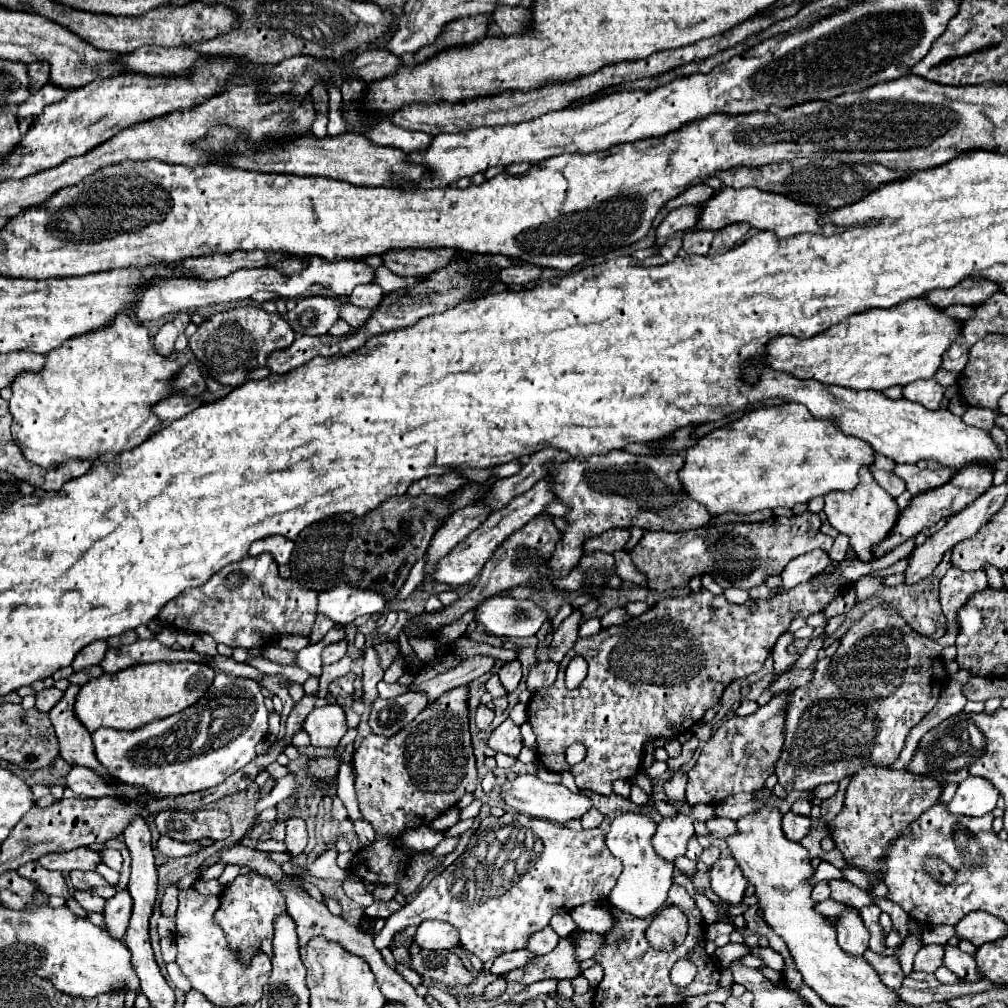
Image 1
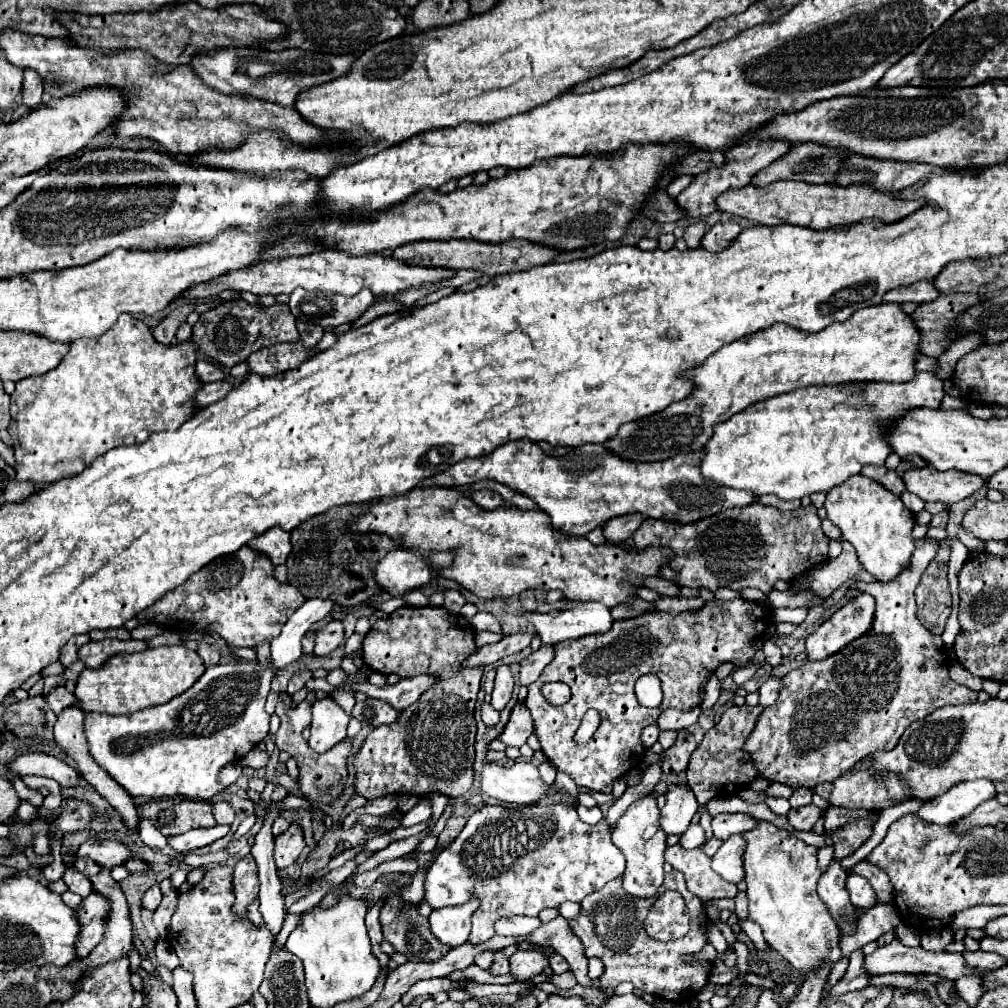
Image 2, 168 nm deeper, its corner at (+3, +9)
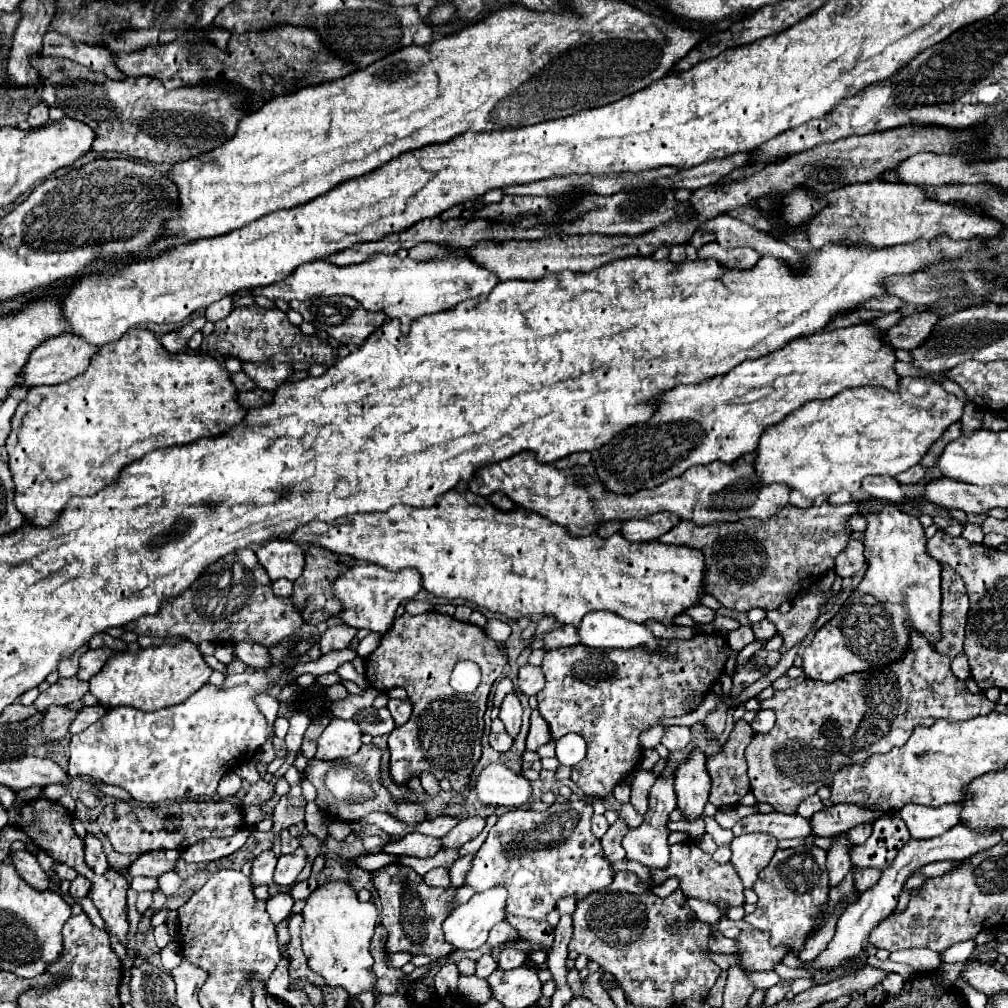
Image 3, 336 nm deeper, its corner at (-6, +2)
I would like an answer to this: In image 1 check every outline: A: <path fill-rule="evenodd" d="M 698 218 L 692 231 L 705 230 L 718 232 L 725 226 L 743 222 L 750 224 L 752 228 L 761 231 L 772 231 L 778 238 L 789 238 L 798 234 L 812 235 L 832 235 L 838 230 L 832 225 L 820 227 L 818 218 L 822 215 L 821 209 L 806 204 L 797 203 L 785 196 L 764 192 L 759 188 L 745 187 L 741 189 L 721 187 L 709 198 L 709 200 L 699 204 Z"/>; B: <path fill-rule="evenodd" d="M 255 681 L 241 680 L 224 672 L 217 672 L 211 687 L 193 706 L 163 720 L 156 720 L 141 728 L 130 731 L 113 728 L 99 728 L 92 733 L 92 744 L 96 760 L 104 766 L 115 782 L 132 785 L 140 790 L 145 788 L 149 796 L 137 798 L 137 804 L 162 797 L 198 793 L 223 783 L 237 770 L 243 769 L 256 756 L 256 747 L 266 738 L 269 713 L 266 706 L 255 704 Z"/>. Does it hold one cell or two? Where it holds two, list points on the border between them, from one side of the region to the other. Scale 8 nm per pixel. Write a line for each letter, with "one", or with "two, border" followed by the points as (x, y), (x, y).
A: one
B: one

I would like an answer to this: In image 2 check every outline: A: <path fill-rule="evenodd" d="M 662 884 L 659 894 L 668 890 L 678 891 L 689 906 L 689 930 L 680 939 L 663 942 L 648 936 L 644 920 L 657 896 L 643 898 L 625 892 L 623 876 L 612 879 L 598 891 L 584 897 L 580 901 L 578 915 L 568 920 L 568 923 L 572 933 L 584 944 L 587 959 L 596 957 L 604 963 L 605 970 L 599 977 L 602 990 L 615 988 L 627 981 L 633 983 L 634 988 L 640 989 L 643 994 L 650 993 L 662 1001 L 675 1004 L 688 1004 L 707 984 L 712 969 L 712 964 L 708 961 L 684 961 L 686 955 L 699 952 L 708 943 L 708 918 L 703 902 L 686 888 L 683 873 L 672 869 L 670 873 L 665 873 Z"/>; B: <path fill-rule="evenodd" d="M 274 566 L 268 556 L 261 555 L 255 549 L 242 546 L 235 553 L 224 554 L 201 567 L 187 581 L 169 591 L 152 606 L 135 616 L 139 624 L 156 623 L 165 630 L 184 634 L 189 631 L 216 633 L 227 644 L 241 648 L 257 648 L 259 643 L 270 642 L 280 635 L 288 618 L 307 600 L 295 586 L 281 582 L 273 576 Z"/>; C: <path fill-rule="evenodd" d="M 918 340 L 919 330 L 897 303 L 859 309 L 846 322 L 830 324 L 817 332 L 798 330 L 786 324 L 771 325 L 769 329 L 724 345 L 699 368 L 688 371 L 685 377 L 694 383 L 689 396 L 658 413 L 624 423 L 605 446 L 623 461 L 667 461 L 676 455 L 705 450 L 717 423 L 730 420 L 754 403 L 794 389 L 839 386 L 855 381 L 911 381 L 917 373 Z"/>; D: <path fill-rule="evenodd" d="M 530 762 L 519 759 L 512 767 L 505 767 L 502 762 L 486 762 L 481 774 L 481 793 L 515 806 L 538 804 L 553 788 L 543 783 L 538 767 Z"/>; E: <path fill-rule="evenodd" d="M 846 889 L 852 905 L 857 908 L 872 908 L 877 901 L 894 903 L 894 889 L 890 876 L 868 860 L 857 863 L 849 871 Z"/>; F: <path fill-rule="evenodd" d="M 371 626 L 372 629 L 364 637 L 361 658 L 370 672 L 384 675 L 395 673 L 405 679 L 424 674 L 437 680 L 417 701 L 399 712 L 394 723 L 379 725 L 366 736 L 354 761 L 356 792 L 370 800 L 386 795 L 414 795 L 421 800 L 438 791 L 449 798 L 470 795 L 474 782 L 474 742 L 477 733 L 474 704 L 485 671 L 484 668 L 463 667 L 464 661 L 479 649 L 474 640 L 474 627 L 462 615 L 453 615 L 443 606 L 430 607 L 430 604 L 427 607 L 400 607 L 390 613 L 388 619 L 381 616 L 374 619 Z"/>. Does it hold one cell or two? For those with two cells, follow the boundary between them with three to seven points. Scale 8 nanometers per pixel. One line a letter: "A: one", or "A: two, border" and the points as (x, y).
A: one
B: one
C: one
D: one
E: two, border (849, 874), (851, 872), (861, 874), (873, 888), (877, 900)
F: one

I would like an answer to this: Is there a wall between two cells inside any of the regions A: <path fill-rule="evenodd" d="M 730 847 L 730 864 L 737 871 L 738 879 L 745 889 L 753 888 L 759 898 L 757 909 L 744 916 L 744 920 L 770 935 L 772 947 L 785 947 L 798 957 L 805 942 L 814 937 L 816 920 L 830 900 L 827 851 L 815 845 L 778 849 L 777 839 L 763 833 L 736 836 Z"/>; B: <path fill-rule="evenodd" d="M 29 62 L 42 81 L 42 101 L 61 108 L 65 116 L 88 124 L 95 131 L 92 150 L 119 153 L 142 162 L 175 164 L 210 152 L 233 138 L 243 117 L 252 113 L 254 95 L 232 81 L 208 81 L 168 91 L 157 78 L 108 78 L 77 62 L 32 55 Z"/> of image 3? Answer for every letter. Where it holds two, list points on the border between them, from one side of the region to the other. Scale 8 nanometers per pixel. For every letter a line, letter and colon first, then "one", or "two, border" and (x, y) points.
A: two, border (778, 849), (757, 873), (753, 887)
B: one

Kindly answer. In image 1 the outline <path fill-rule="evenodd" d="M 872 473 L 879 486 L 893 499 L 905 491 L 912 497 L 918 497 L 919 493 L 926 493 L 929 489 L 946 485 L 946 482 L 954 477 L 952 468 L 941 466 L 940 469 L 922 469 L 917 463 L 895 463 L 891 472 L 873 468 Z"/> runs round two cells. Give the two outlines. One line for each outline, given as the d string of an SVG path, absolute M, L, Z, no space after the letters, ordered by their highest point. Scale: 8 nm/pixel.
M895 463L892 472L904 480L906 491L912 497L918 497L919 493L926 493L929 489L946 485L946 482L954 477L952 468L941 466L940 469L922 469L917 466L917 463Z
M873 468L872 473L879 486L881 486L883 490L886 490L893 499L896 499L900 494L905 493L906 485L904 485L904 480L899 478L899 476L896 476L894 472Z

